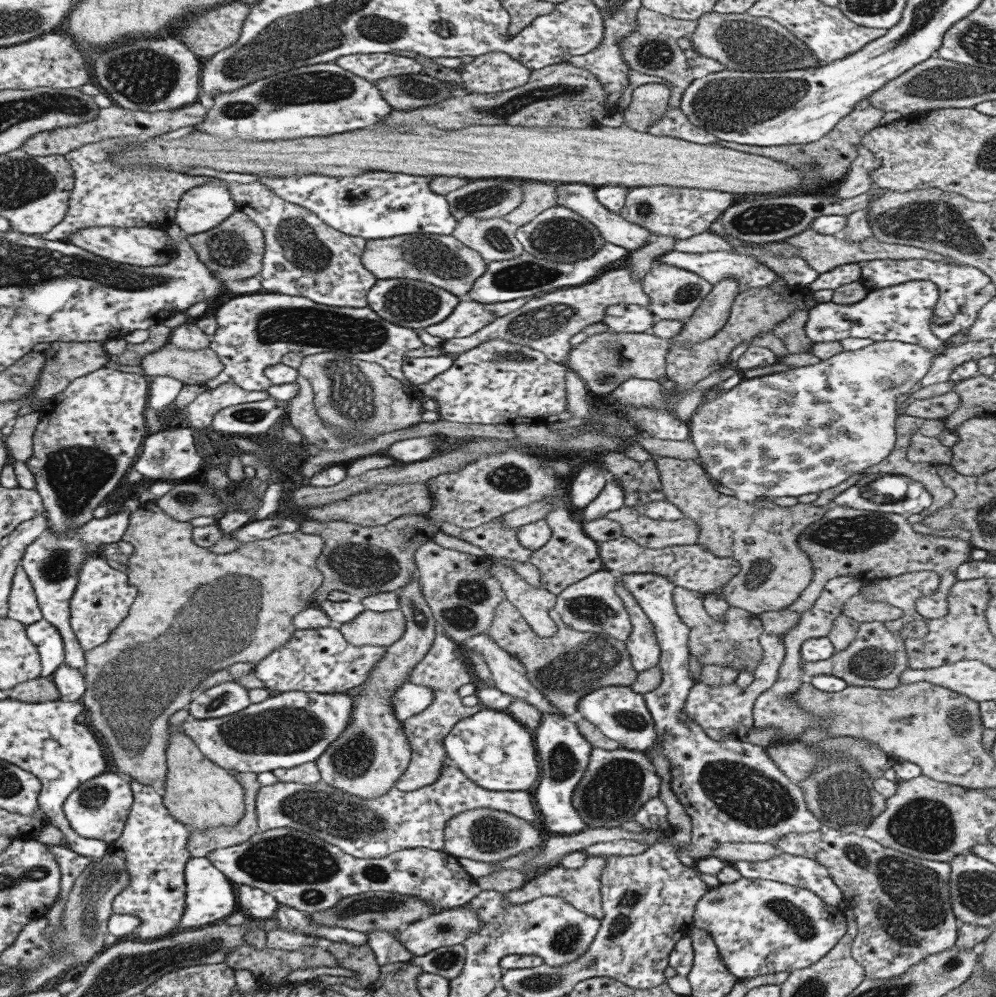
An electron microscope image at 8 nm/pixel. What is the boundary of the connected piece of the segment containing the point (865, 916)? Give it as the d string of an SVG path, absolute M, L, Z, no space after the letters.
M824 826L818 832L786 834L773 845L782 853L816 860L827 869L834 884L842 891L849 908L853 910L858 932L851 954L864 967L866 979L898 978L927 956L944 952L955 945L958 929L962 924L951 909L951 892L948 887L952 872L950 863L916 858L885 848L861 833L840 832Z

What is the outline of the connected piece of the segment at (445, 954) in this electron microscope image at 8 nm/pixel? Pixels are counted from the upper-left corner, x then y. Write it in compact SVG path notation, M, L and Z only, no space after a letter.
M446 946L428 952L425 956L414 955L408 963L412 966L419 966L423 972L438 974L451 981L462 972L465 957L464 946Z

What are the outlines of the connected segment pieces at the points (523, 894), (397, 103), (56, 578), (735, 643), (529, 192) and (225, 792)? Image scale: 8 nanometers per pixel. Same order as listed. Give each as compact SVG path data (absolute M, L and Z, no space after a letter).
M588 856L583 866L576 870L566 869L557 865L542 872L540 875L529 877L528 882L522 888L505 893L507 903L510 906L517 906L517 904L529 903L531 900L541 896L559 896L578 910L585 912L588 916L593 916L601 921L604 918L601 897L602 875L606 863L607 860L604 857Z
M424 72L384 77L372 83L393 110L409 111L469 93L463 83L446 82L445 86L441 80Z
M116 512L104 518L93 518L69 532L69 535L59 535L46 529L32 544L26 547L20 564L29 576L30 582L38 600L38 607L47 620L58 629L63 638L65 648L64 662L70 668L77 668L85 675L87 666L86 651L78 642L70 622L70 599L78 584L79 570L87 556L92 553L99 554L106 544L122 540L123 534L129 525L127 512Z
M675 587L673 602L680 620L689 628L689 653L700 664L720 664L733 666L740 672L749 670L755 672L762 660L762 648L758 648L758 634L754 632L756 615L746 610L730 607L724 613L723 621L714 620L703 606L702 593L688 590L684 587Z
M531 180L521 181L523 190L522 202L505 215L505 219L516 226L524 226L544 212L547 208L557 205L557 188L554 184Z
M179 710L169 718L169 739L166 745L167 778L162 790L163 804L174 820L191 832L212 830L216 827L236 826L244 812L245 790L225 768L207 759L196 743L180 730L180 725L191 718L189 711Z

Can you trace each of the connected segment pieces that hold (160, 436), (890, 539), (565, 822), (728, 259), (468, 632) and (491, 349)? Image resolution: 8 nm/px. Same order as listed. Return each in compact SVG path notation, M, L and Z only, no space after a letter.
M187 424L184 426L173 426L163 428L157 433L149 434L142 443L138 460L132 468L139 472L144 478L154 481L174 481L192 479L200 469L202 458L196 454L194 448L194 428Z
M832 505L822 519L811 524L798 537L799 547L813 562L812 582L787 610L799 614L812 608L830 579L851 576L860 581L875 581L903 574L932 571L939 574L938 588L916 600L915 610L922 617L942 618L948 613L949 590L957 582L957 568L971 560L971 541L956 537L932 536L916 532L905 515L856 510Z
M543 713L541 725L533 731L535 749L540 760L539 783L532 791L532 795L540 815L541 832L544 838L552 835L570 835L578 831L584 831L588 825L584 825L581 817L574 809L572 795L582 778L590 760L590 751L593 746L582 736L577 724L566 719L562 714Z
M737 250L718 251L718 252L704 252L702 254L692 254L687 252L672 251L659 256L656 263L668 264L688 272L693 272L707 280L710 284L718 284L720 280L725 278L735 278L739 284L739 292L744 292L749 288L767 287L776 279L782 279L781 276L764 266L757 261L756 256L748 256L747 254L740 254Z
M428 540L416 549L414 558L421 591L443 631L460 646L468 638L487 632L496 608L506 599L502 585L490 574L489 557L442 548L434 540Z
M490 340L454 357L453 366L420 387L424 398L434 399L441 419L464 424L520 424L547 425L573 418L566 400L566 364L548 360L542 352L528 346L512 344L508 340Z

